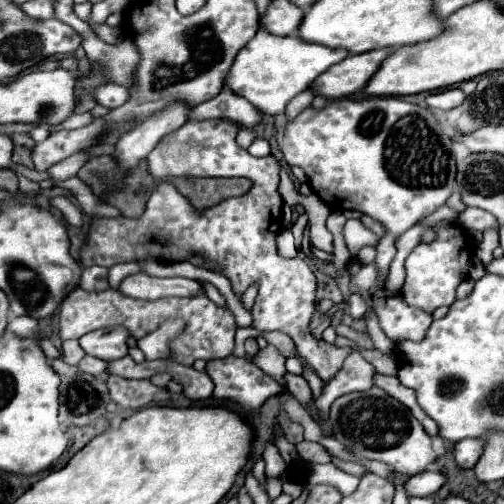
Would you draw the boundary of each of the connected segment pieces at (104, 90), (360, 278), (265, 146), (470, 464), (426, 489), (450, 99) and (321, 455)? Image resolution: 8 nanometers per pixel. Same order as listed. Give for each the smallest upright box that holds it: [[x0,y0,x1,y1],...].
[[92,82,128,108],[350,264,378,292],[248,138,270,158],[454,438,482,468],[406,470,446,496],[426,88,464,110],[296,442,332,464]]

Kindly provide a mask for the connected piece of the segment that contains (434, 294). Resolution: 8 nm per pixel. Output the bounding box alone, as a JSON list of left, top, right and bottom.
[402,226,474,314]

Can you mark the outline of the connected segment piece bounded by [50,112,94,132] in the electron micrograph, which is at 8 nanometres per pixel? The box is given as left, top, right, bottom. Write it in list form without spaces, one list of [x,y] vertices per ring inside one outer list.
[[[86,112],[83,114],[73,114],[72,117],[68,118],[66,121],[64,121],[62,124],[58,126],[53,126],[51,128],[51,132],[56,132],[58,130],[73,130],[82,128],[84,126],[87,126],[93,121],[93,116],[90,114],[90,112]]]

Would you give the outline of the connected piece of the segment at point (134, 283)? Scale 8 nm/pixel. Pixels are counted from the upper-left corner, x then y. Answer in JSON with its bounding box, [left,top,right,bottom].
[120,274,204,300]

